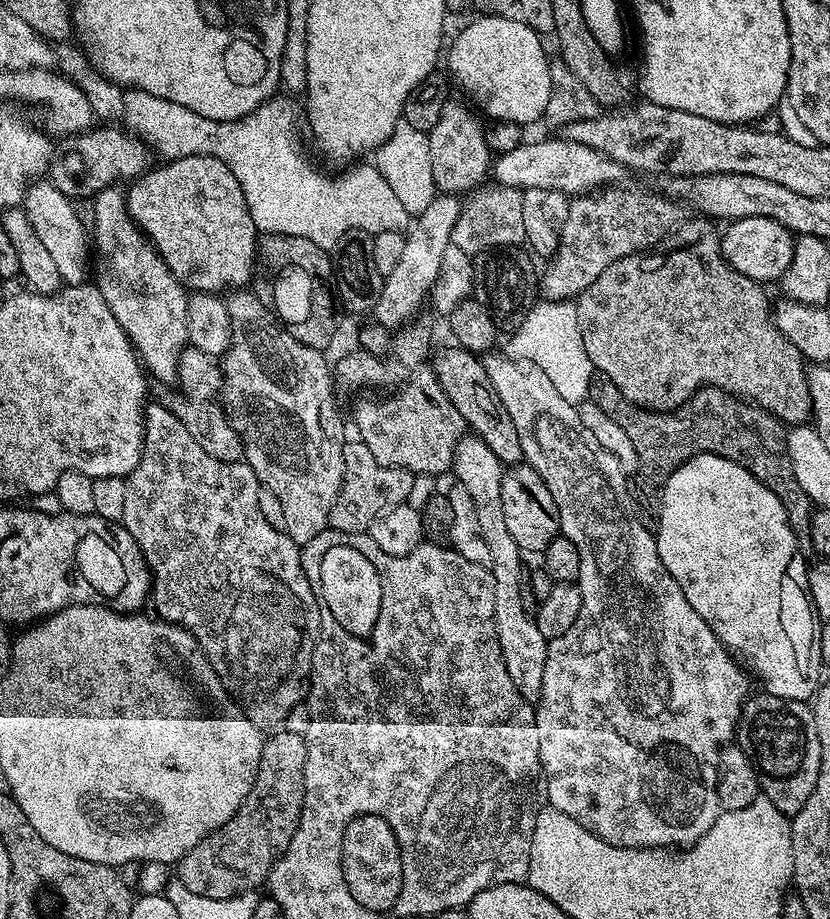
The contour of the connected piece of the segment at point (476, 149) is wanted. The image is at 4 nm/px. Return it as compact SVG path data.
M456 102L442 106L438 122L427 133L432 177L437 189L444 194L461 194L460 192L466 191L467 188L482 183L484 175L486 177L489 175L494 163L494 154L486 146L485 125L480 124L481 117L471 107L469 108Z

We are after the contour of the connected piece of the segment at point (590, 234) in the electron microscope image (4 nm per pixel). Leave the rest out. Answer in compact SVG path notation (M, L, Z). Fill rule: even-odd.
M605 186L577 195L569 203L558 250L545 263L548 265L542 268L538 280L539 291L547 299L572 300L581 296L586 286L590 286L590 282L594 282L594 278L606 270L606 266L635 252L649 251L675 229L681 219L675 199L647 192L644 188L620 187Z

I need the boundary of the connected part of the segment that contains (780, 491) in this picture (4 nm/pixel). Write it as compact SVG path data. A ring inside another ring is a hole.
M602 374L593 375L592 385L588 387L591 403L598 405L630 437L634 445L634 454L638 454L638 465L649 477L666 478L678 466L691 456L698 454L718 454L742 466L758 482L762 482L782 502L788 515L790 526L796 535L796 546L799 555L808 558L813 555L812 546L812 513L814 501L808 497L794 476L792 463L788 457L788 441L785 425L774 414L765 408L740 399L722 388L699 388L680 408L670 412L651 412L649 408L640 408L631 404Z

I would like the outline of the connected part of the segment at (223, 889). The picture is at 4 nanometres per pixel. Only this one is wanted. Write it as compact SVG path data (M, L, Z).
M276 730L271 735L262 746L260 769L250 794L246 794L246 802L242 802L230 822L215 828L175 865L175 875L190 894L221 900L259 889L259 884L261 887L267 881L272 867L280 861L286 846L290 846L304 801L308 747L304 737L293 732Z

